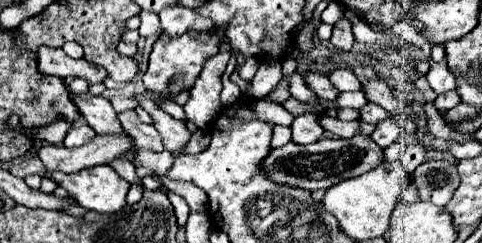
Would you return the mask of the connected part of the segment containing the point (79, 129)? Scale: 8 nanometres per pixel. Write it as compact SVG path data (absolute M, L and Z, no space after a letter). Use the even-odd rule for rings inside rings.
M75 124L75 126L71 126L71 130L67 132L63 144L69 146L69 148L77 148L77 146L81 146L81 144L87 144L93 136L95 136L93 128L89 128L87 124Z

